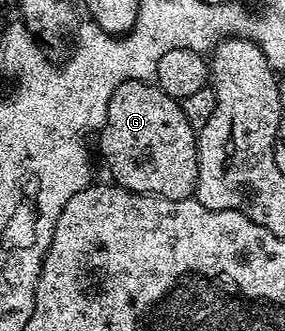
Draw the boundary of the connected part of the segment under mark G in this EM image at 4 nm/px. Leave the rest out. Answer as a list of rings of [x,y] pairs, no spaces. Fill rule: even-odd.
[[[125,79],[111,97],[107,123],[99,136],[99,148],[116,187],[169,200],[185,200],[194,195],[199,179],[196,127],[187,119],[182,105],[154,81]]]

